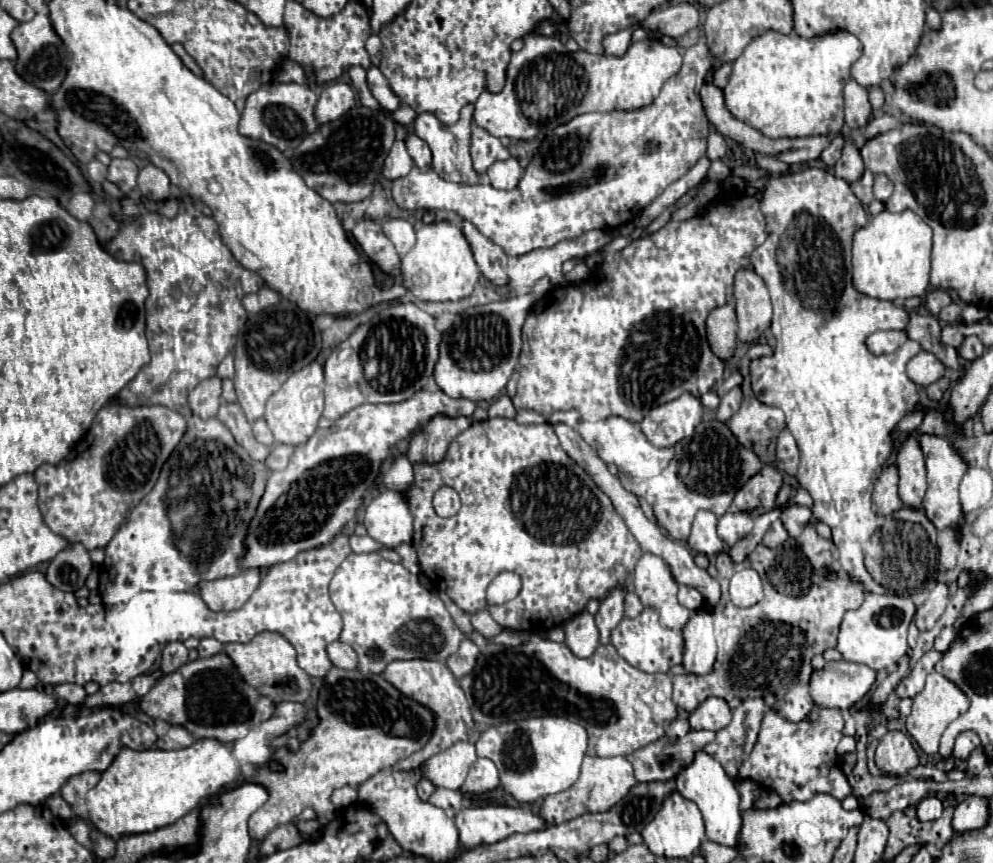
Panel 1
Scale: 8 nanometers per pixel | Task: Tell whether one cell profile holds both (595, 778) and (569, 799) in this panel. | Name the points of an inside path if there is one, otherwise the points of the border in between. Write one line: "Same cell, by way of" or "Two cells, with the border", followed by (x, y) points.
Same cell, by way of (583, 792)

